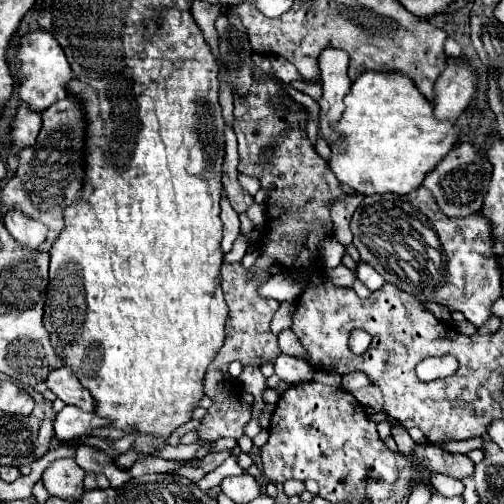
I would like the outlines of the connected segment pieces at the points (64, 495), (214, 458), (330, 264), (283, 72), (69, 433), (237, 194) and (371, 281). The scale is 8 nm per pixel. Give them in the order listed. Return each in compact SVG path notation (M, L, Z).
M63 458L63 460L55 460L43 472L43 484L51 496L69 502L79 502L85 492L83 476L85 470L79 468L73 458Z
M209 452L205 458L195 458L195 460L191 460L191 464L195 466L195 468L201 468L201 470L205 470L205 472L211 472L211 470L215 470L223 460L227 460L229 458L229 452L219 452L219 454L215 454L215 452Z
M329 234L323 242L321 242L321 258L325 268L335 268L341 264L341 256L343 256L345 248L343 244L335 238L335 234Z
M271 56L270 60L276 75L285 83L290 84L292 81L296 80L304 83L312 83L315 81L313 79L304 79L293 64L281 56L276 56L276 58Z
M65 406L55 418L55 434L59 440L71 440L89 434L95 428L105 428L111 420L97 416L95 412L83 412L77 406Z
M225 128L225 140L227 140L227 146L225 146L225 162L223 162L223 188L229 196L231 208L237 214L241 214L241 212L247 212L247 208L253 204L253 196L245 192L237 180L239 154L237 154L237 138L231 128Z
M359 262L359 266L357 266L357 278L359 278L371 292L375 292L377 288L381 288L381 286L385 284L383 276L381 276L371 264L367 264L367 262Z

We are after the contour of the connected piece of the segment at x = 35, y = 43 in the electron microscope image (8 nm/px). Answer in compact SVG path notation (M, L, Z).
M35 30L29 32L21 38L19 50L19 100L23 100L29 110L33 112L43 112L45 108L49 108L51 104L55 104L57 100L65 98L65 84L73 78L73 72L69 68L69 62L63 54L63 48L57 44L57 40L43 30Z

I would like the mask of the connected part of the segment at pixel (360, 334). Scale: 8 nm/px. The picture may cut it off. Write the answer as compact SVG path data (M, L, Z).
M355 329L349 339L349 347L355 355L361 355L367 351L371 344L371 336L364 330Z

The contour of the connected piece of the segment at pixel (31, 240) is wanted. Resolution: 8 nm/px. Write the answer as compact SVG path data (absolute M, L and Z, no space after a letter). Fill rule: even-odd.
M9 210L3 216L3 222L11 236L29 248L37 248L47 236L47 226L25 216L21 210Z

